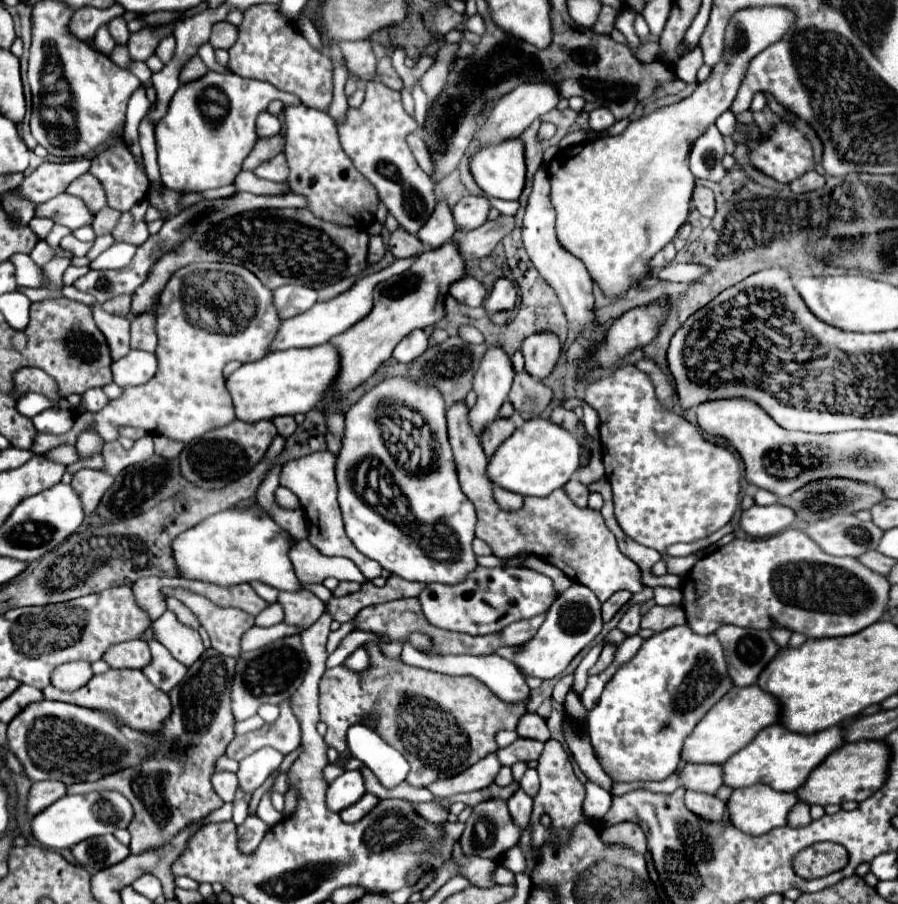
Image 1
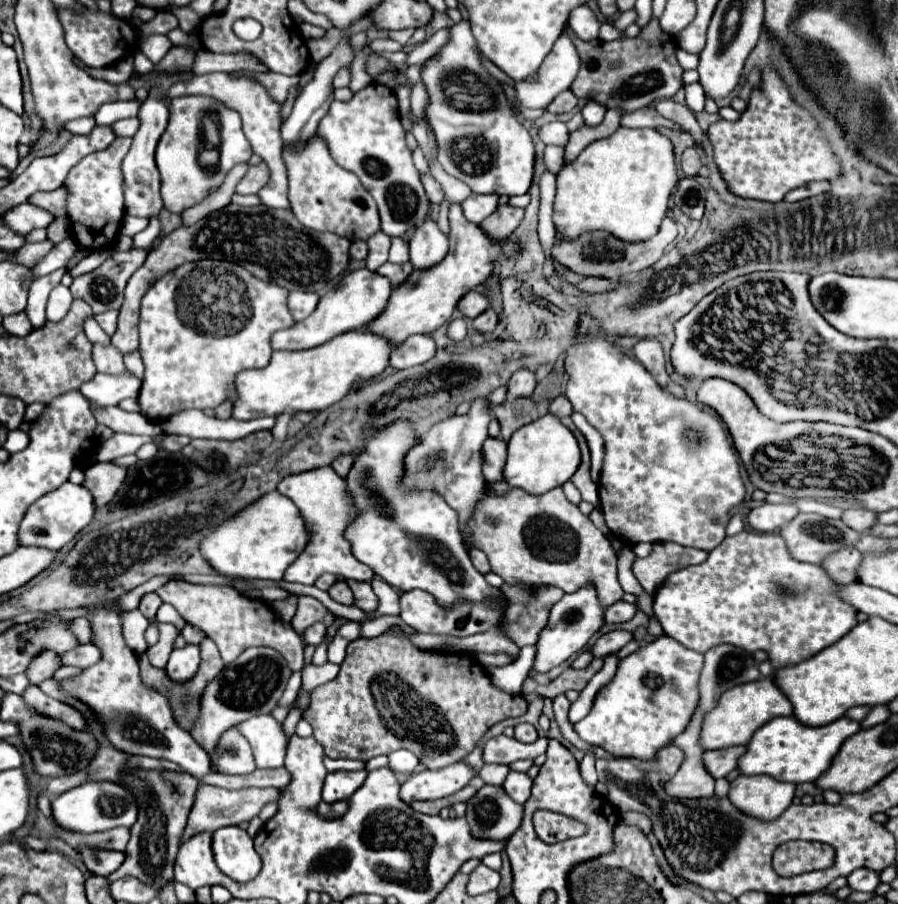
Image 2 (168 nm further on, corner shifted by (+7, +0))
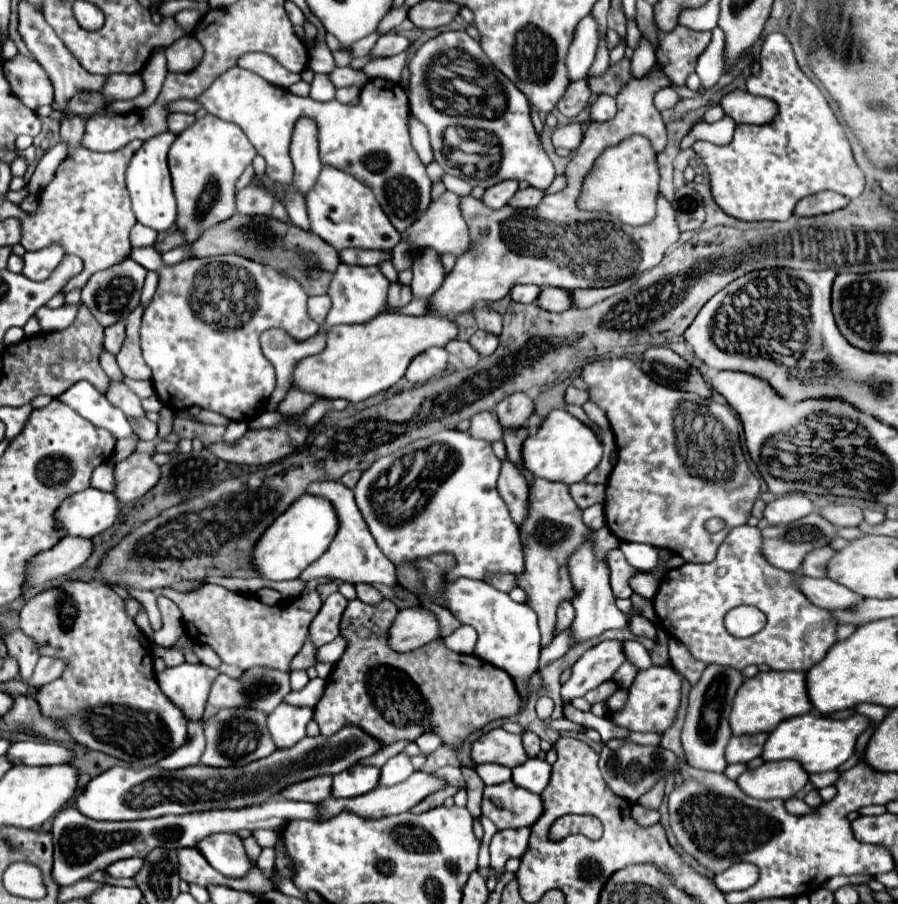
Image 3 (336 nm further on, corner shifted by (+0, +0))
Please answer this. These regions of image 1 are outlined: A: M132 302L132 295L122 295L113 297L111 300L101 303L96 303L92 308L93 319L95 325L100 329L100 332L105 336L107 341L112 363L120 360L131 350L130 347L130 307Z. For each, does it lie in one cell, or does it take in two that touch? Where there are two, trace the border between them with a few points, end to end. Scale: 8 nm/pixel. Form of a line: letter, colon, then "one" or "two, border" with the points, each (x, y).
A: two, border (102, 305), (109, 313), (128, 317)

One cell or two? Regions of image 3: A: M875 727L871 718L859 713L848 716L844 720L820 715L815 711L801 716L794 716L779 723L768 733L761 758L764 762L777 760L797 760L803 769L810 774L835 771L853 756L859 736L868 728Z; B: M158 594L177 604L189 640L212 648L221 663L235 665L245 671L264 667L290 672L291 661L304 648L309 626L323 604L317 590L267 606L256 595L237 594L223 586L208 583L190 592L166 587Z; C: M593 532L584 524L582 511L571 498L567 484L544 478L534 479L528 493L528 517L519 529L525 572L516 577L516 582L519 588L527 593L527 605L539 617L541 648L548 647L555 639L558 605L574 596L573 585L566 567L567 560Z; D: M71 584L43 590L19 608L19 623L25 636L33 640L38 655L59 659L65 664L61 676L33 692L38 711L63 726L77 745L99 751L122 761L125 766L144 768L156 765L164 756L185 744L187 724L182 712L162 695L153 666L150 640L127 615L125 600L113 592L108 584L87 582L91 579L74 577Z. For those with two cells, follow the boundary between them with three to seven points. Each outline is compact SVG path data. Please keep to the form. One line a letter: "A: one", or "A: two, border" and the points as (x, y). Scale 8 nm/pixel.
A: one
B: one
C: one
D: one

